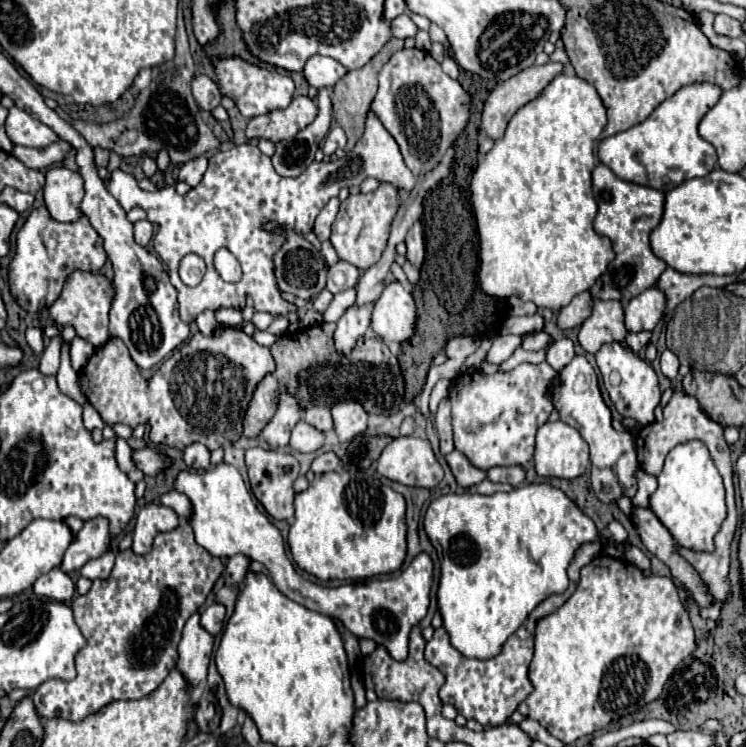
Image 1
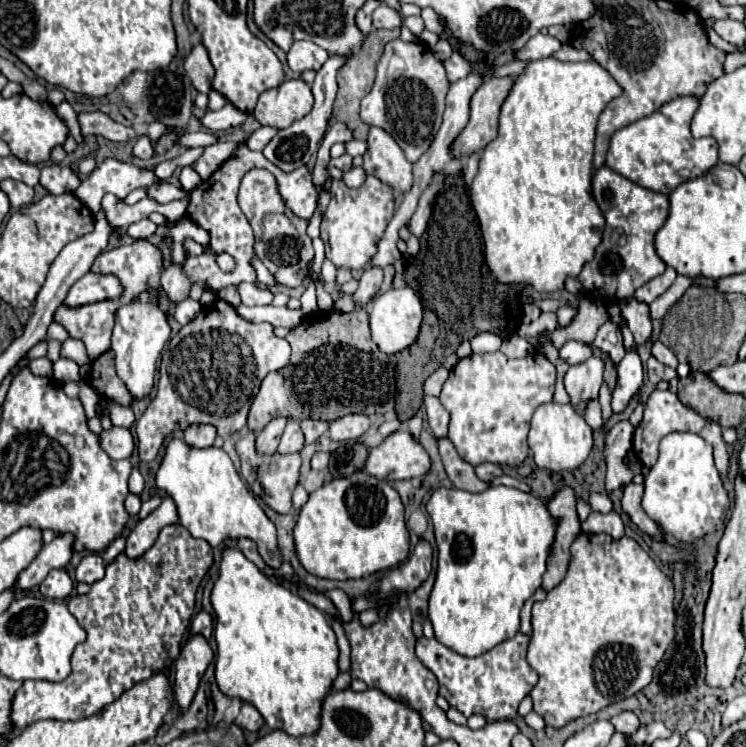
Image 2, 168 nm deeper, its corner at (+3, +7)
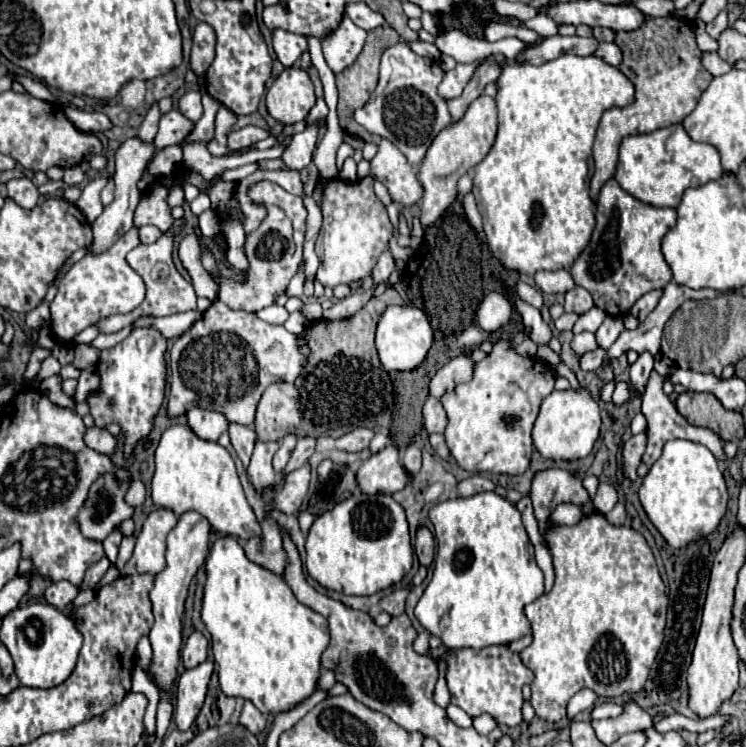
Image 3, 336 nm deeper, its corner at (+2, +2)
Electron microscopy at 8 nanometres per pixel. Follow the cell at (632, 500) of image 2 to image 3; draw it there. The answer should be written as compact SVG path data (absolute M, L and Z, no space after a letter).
M642 431L642 433L634 435L632 439L628 439L626 445L624 445L624 473L626 473L626 477L630 477L630 479L638 479L636 469L638 469L638 465L640 465L642 455L644 455L646 441L648 441L646 431Z

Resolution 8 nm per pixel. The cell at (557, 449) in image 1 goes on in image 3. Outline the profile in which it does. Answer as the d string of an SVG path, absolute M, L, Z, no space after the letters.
M580 387L578 391L554 389L542 401L540 415L532 431L532 439L534 439L534 447L542 453L542 457L574 461L574 459L584 459L592 451L598 439L598 429L600 429L600 407L586 387Z

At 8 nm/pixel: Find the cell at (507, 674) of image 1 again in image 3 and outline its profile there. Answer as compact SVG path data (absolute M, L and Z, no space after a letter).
M492 645L492 647L484 647L484 649L432 649L432 659L438 661L440 657L446 657L448 661L448 673L446 673L446 681L452 693L452 705L458 705L460 709L464 709L470 717L478 717L482 713L490 713L498 725L520 725L522 723L522 685L532 683L534 673L520 661L518 653L510 651L508 645Z

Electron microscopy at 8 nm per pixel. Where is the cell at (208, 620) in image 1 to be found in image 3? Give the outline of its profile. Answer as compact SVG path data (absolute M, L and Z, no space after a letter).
M194 631L184 649L182 649L182 663L184 663L184 669L194 669L196 665L200 665L208 655L208 641L204 639L202 633Z

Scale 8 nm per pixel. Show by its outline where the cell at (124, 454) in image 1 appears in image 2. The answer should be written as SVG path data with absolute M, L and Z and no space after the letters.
M133 468L128 480L129 492L133 494L141 494L141 490L145 487L145 482L142 474L137 468Z

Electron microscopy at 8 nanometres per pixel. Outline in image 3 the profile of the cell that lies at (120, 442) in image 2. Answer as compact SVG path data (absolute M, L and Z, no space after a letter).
M88 427L84 433L84 441L88 447L104 455L110 455L116 449L116 437L112 437L106 429L100 427Z

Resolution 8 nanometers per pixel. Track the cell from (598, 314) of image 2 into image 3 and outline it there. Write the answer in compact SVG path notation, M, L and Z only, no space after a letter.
M580 333L580 335L574 335L574 339L572 339L572 349L578 355L584 355L584 353L596 349L596 347L598 345L596 345L596 339L594 339L594 333Z

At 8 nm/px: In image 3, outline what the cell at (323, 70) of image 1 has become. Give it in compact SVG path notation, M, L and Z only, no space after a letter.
M274 29L272 31L272 47L274 47L278 61L284 67L292 67L300 59L300 55L308 49L308 43L306 43L304 35L288 33L284 29Z

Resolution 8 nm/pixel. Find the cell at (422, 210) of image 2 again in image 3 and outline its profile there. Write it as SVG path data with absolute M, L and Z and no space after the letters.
M480 95L474 99L464 113L462 119L450 123L444 127L428 147L428 153L424 161L420 163L418 179L424 187L424 199L422 199L422 225L432 225L456 199L456 183L462 175L466 175L472 167L476 167L484 155L494 145L496 137L496 109L494 109L494 97Z

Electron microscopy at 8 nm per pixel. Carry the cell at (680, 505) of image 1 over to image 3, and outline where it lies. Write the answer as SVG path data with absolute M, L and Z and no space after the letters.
M674 439L664 445L662 457L644 477L640 487L640 501L646 515L668 541L668 545L682 549L690 541L696 541L718 527L726 511L728 493L716 457L700 443Z

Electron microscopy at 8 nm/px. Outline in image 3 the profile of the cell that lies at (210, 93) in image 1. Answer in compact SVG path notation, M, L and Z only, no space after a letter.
M198 23L194 29L194 45L190 67L196 75L204 75L210 63L214 61L214 47L216 47L216 33L208 23Z

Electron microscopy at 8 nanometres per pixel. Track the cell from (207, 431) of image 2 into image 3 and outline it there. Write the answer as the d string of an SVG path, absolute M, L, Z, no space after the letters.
M192 407L186 413L186 417L188 417L188 425L192 427L192 431L198 437L208 439L208 441L218 441L218 437L228 429L228 419L216 411Z

